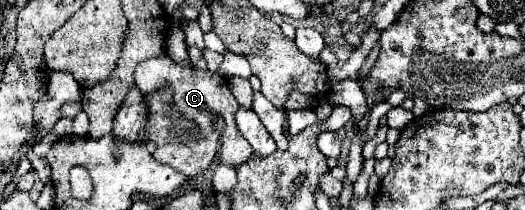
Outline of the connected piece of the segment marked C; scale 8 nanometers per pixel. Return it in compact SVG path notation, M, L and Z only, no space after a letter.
M161 55L157 59L147 59L145 63L139 63L135 69L135 83L143 93L153 93L153 89L161 89L163 85L173 89L171 107L181 115L181 119L193 121L197 127L199 139L189 139L187 143L165 143L155 149L153 157L169 167L175 167L187 177L195 177L201 171L205 171L213 161L239 167L253 155L253 147L249 141L239 133L235 123L235 113L239 109L237 99L233 97L229 83L219 73L211 73L209 69L197 69L193 65L181 67L177 65L169 55Z

